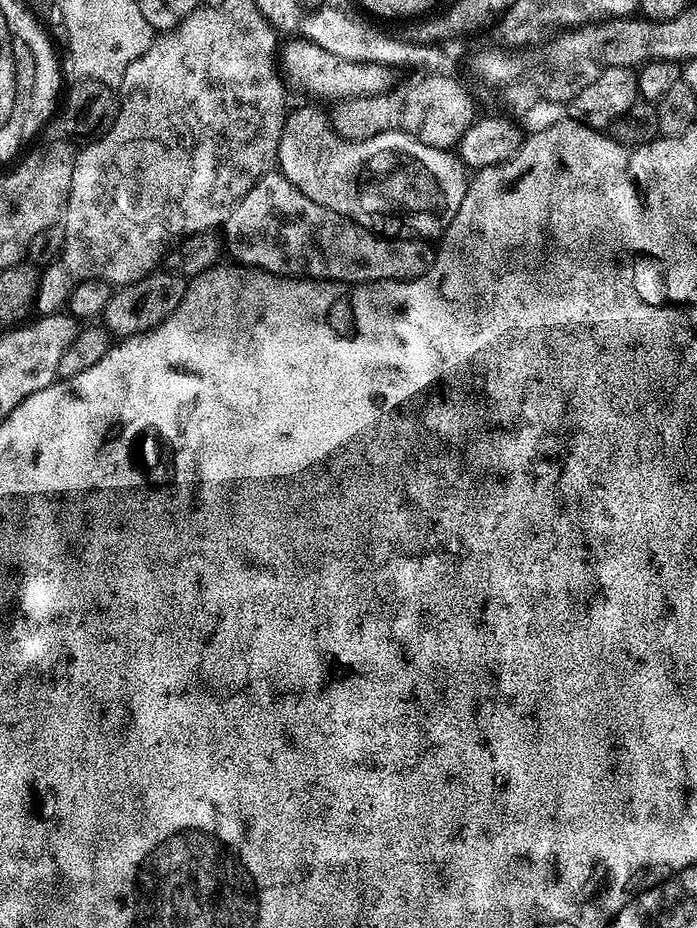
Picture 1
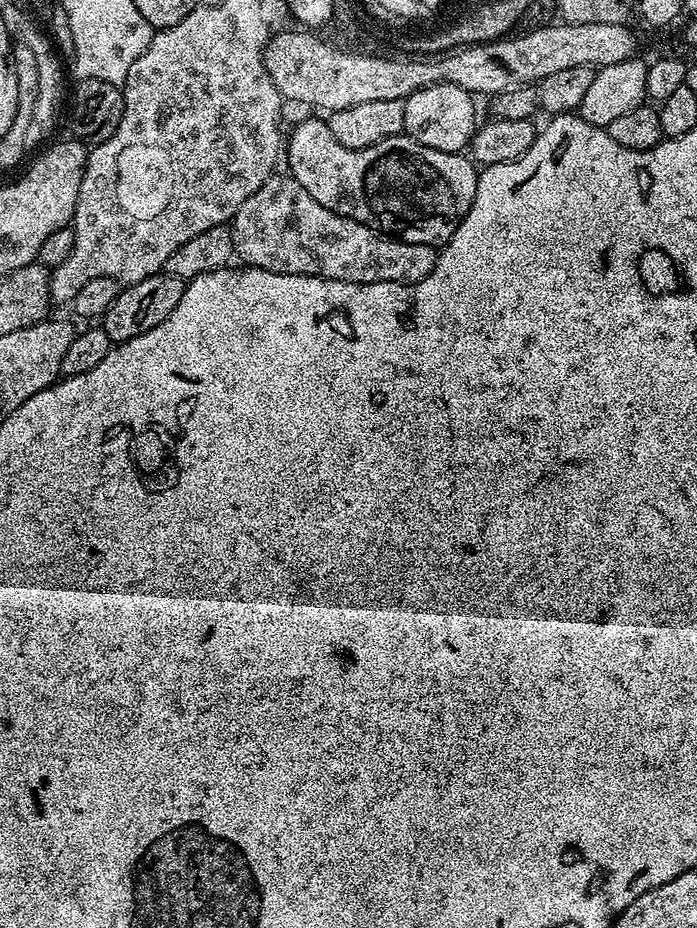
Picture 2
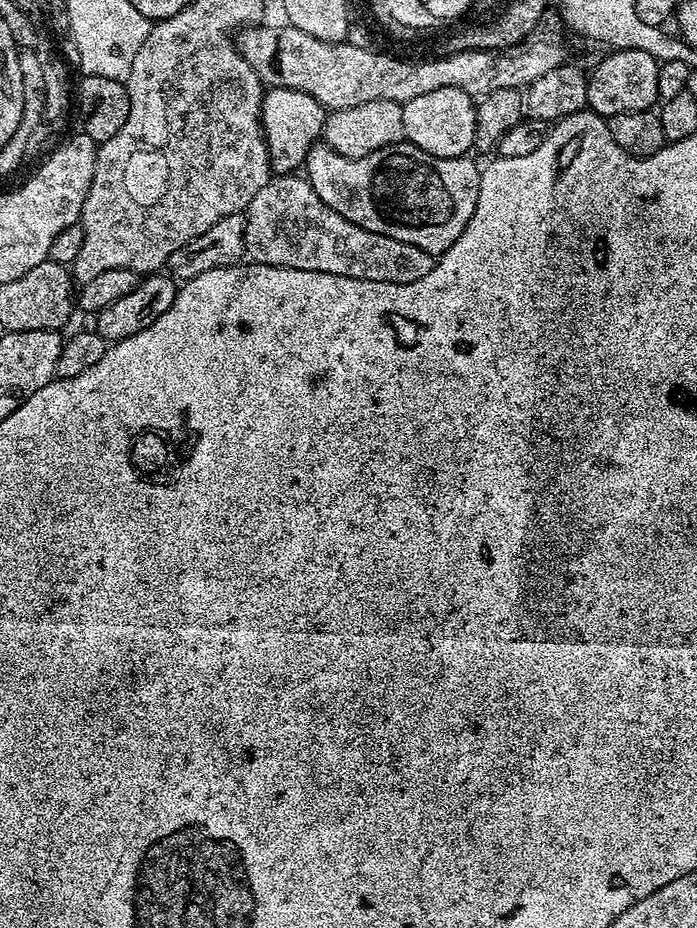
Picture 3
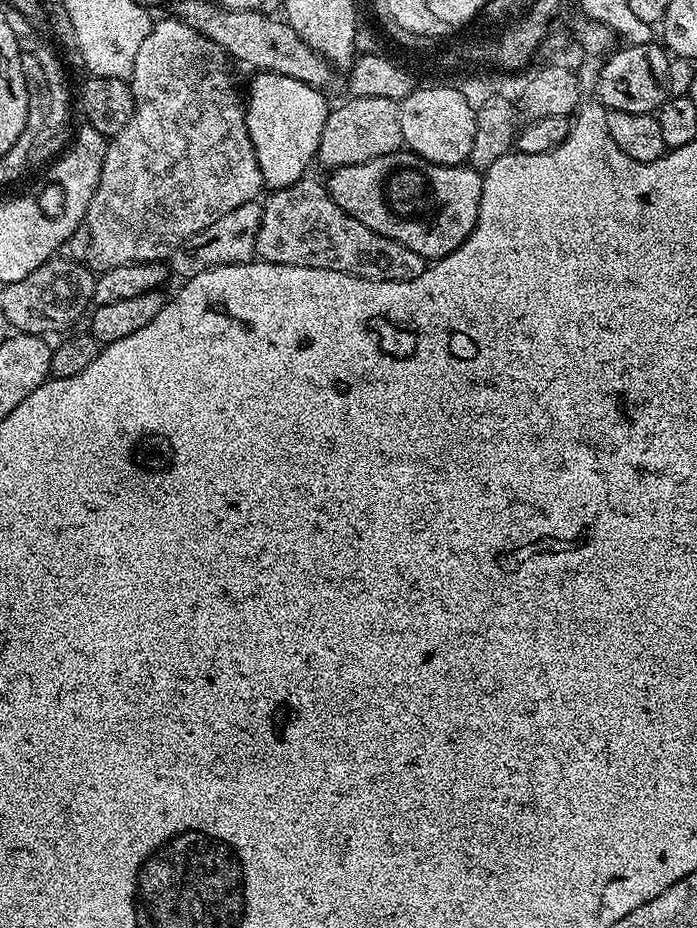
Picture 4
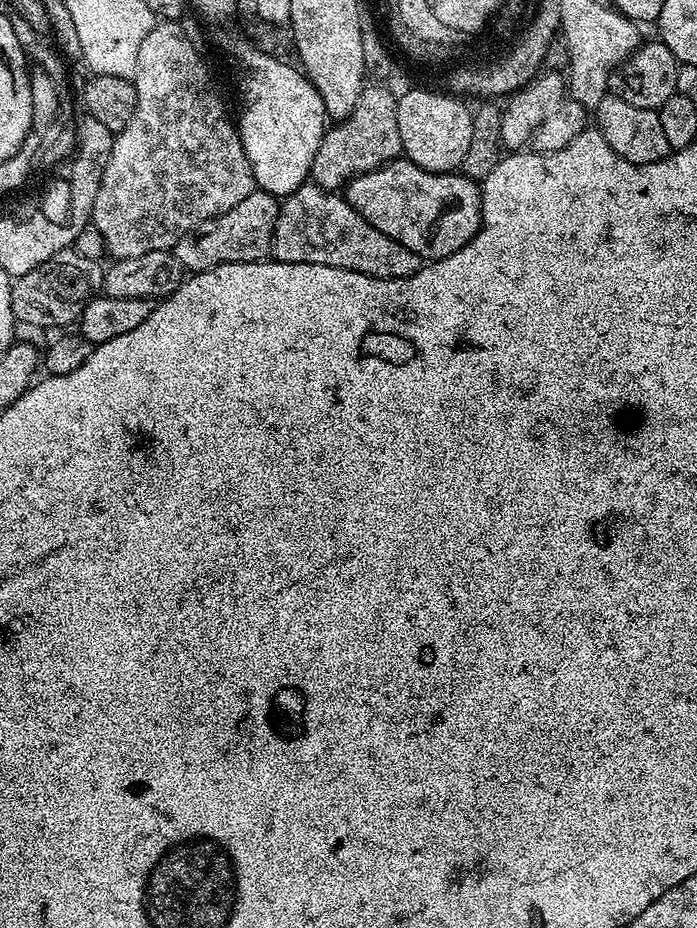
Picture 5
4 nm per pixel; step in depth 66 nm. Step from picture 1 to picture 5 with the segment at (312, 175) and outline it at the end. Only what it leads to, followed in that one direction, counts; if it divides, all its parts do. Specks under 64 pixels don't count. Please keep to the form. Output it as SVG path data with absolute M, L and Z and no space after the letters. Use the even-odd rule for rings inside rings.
M397 158L372 172L364 172L346 185L346 199L354 211L362 214L374 230L382 230L382 234L394 238L394 242L402 242L406 250L417 252L424 262L446 258L475 238L480 229L481 195L481 185L470 177L456 172L427 172L407 158Z

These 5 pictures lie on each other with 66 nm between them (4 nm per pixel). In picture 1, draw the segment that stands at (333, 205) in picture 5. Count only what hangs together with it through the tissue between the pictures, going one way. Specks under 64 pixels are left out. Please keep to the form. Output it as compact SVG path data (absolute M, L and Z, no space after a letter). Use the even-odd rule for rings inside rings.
M273 170L268 172L257 182L255 186L247 192L242 198L242 202L238 202L238 206L234 206L234 210L230 214L230 218L222 226L222 240L226 245L226 252L233 256L237 265L245 268L258 268L261 272L268 272L271 276L287 277L293 280L309 280L311 282L331 282L334 284L347 284L355 286L358 284L382 284L389 280L417 280L423 276L427 276L433 265L436 263L437 249L431 243L423 240L390 240L387 236L377 236L375 232L366 230L362 226L355 224L350 218L346 218L342 214L334 214L334 210L326 210L326 206L318 206L318 202L310 202L310 198L306 198L306 194L302 194L302 190L298 190L298 186L291 184L285 176L281 176L279 171Z

